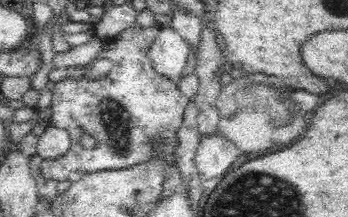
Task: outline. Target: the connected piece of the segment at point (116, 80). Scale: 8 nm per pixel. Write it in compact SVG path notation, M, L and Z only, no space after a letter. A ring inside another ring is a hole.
M136 22L120 34L114 36L114 39L102 42L101 50L94 58L108 58L112 62L111 70L104 77L82 77L82 79L64 79L64 81L55 82L52 97L52 116L49 125L65 129L70 136L70 149L58 157L58 159L44 159L40 165L40 174L46 179L56 181L66 181L71 171L80 171L80 173L94 173L96 171L110 171L110 169L128 169L132 165L146 163L153 159L165 159L165 168L163 169L163 190L161 199L170 197L172 193L182 189L183 177L179 166L176 163L176 154L174 149L178 145L178 136L176 131L180 129L184 119L184 111L189 100L182 95L177 87L177 83L170 78L160 75L156 72L151 58L147 56L148 48L154 43L156 36L162 31L156 28L156 25L141 28ZM82 135L91 135L98 142L94 148L83 148L79 143Z

